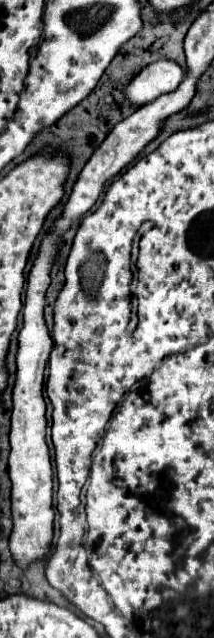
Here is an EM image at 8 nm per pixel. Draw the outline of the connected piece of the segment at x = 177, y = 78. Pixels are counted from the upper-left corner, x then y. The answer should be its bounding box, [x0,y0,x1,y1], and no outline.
[126,59,184,105]

